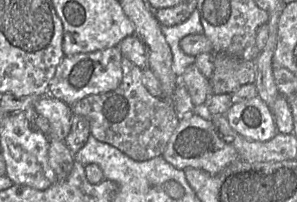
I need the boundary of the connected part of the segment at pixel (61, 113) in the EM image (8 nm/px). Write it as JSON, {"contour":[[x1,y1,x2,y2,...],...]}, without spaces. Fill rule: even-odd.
{"contour":[[44,95,35,101,32,110,48,120,50,125,49,139,65,140,71,128,73,116,71,106,49,95]]}

